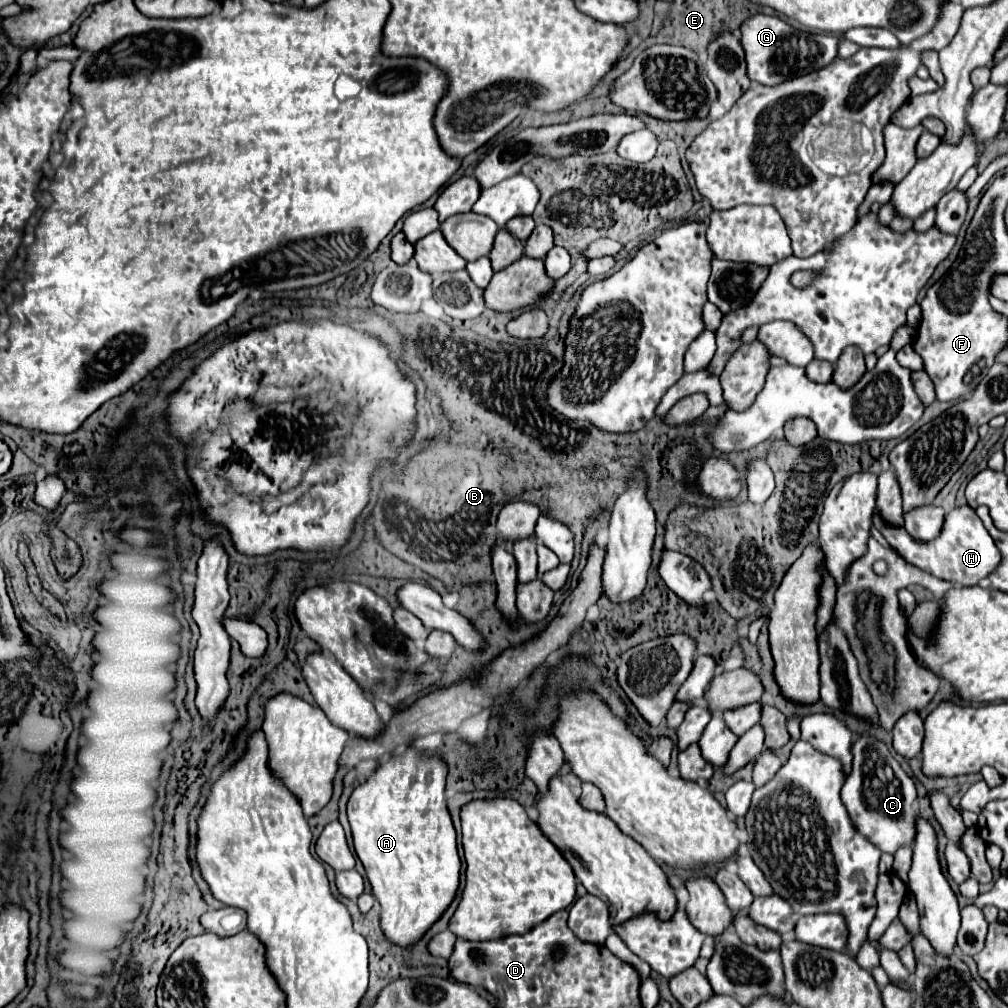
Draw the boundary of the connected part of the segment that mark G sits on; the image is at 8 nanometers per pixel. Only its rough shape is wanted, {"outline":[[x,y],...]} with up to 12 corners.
{"outline":[[777,15],[741,23],[747,77],[779,85],[837,57],[835,35]]}

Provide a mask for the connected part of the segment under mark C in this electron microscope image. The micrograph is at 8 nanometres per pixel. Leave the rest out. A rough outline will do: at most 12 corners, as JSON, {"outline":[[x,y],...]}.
{"outline":[[853,739],[841,797],[885,853],[911,845],[917,793],[883,741]]}

